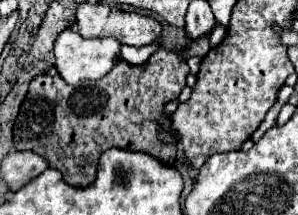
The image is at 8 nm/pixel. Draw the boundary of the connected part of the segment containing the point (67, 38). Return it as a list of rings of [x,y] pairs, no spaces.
[[[66,29],[58,35],[54,53],[56,69],[68,83],[100,79],[122,61],[120,41],[114,37],[106,37],[106,43],[102,39],[84,39],[74,29]]]

